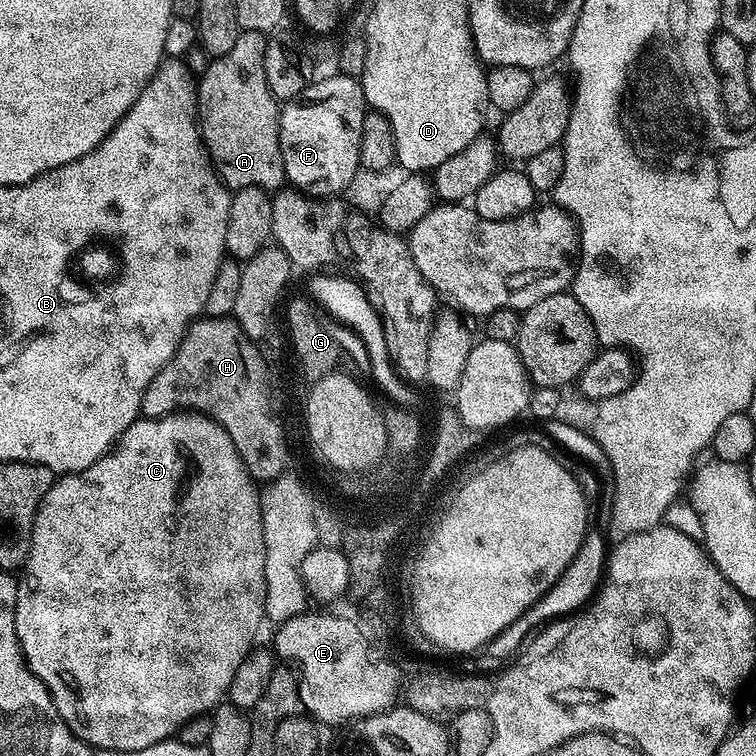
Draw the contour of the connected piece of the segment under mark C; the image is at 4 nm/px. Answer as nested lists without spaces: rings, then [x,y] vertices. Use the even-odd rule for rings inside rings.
[[[181,410],[172,413],[171,416],[157,416],[155,418],[138,418],[121,434],[120,439],[112,445],[105,456],[100,456],[86,470],[70,472],[53,479],[50,490],[42,498],[42,502],[36,511],[36,517],[32,520],[32,541],[28,550],[28,560],[25,561],[22,575],[18,580],[16,590],[16,633],[20,643],[20,651],[24,654],[24,660],[28,668],[46,686],[46,690],[52,695],[54,706],[58,714],[70,726],[70,730],[79,740],[91,746],[93,749],[105,748],[108,752],[120,752],[127,754],[130,750],[146,750],[146,746],[154,746],[158,742],[175,737],[179,733],[180,726],[195,716],[203,716],[211,713],[227,697],[230,682],[234,682],[234,673],[238,666],[248,656],[254,647],[252,639],[260,628],[260,620],[265,619],[264,603],[266,602],[266,538],[262,526],[262,503],[261,493],[258,491],[257,481],[253,480],[248,472],[248,467],[242,462],[234,442],[230,442],[230,434],[222,430],[208,416],[202,416],[191,410]]]

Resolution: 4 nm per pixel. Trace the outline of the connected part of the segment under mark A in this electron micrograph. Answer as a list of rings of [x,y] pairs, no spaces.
[[[241,31],[238,42],[228,53],[209,59],[208,69],[198,80],[196,107],[198,127],[204,140],[204,149],[216,167],[216,173],[230,190],[238,188],[263,188],[276,190],[285,183],[282,146],[280,145],[280,113],[278,101],[266,82],[266,46],[263,32]]]

